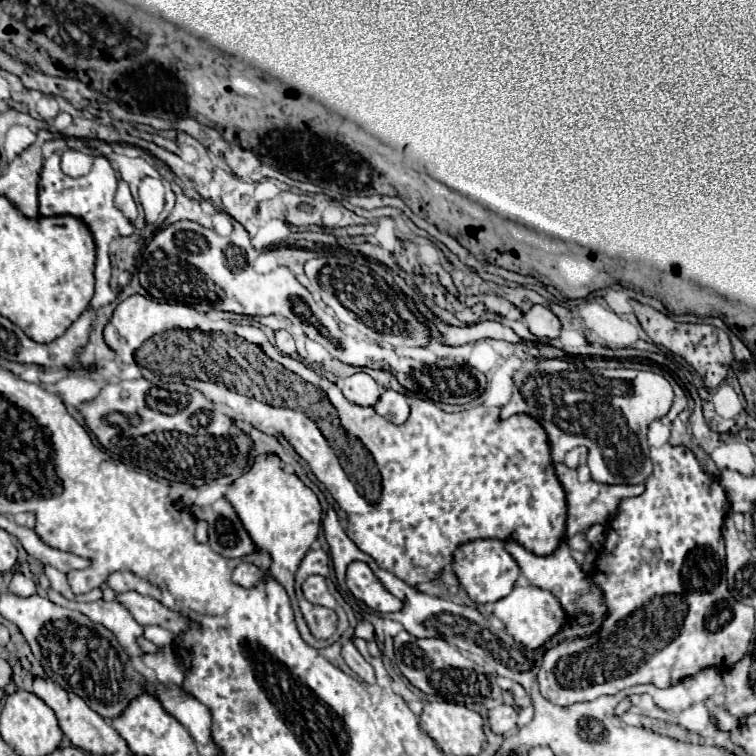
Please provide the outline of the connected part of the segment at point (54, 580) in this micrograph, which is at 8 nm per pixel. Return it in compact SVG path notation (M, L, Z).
M44 567L44 573L48 575L48 579L52 583L52 589L62 593L62 573L58 569L54 569L54 567Z

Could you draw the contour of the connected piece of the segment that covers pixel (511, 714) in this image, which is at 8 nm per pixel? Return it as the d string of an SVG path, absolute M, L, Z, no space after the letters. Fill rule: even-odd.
M498 705L488 711L488 725L498 735L516 731L516 719L518 719L518 713L510 705Z

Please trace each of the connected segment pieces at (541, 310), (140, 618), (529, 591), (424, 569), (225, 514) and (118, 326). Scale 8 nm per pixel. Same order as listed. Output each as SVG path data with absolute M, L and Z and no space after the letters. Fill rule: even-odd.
M534 305L524 315L524 321L526 321L526 327L530 329L530 333L536 335L540 341L548 341L548 339L560 337L560 331L562 331L560 319L544 305Z
M136 591L116 593L116 601L122 603L142 627L158 625L158 627L164 627L164 629L172 631L174 635L178 635L180 631L184 631L188 627L186 617L170 611L160 601L156 601L152 597L146 597L146 595L140 595Z
M534 585L514 587L510 595L502 597L500 601L494 603L492 613L504 623L508 635L512 635L514 641L524 645L526 649L542 647L568 621L564 609L558 605L558 599L550 591L544 591Z
M250 325L250 341L266 347L262 351L272 361L282 363L286 369L294 369L294 373L298 373L304 381L314 383L316 387L326 391L329 401L332 401L332 405L336 407L340 424L346 429L347 434L364 443L364 447L372 453L378 465L378 471L382 475L382 495L376 505L372 505L362 495L358 495L356 487L342 471L332 445L320 435L320 429L306 413L270 407L262 401L256 401L229 390L223 383L219 385L214 382L188 379L187 385L201 391L213 404L230 407L237 415L241 415L244 421L252 423L256 429L268 435L282 433L286 441L296 449L296 453L310 465L316 479L324 483L324 487L330 491L330 495L340 505L340 509L346 511L348 523L350 523L346 529L348 537L364 553L374 557L380 567L396 573L408 585L416 585L416 583L438 579L442 567L452 563L454 549L472 539L484 537L484 539L506 541L512 537L512 533L516 533L516 541L536 555L550 555L560 545L566 529L564 527L566 497L554 473L546 431L534 417L520 413L500 421L498 407L494 407L494 413L470 413L470 409L460 413L446 413L434 401L424 401L416 397L410 404L408 421L402 425L390 425L390 421L386 421L384 417L378 417L372 407L360 407L350 403L334 383L318 375L314 369L306 367L302 361L282 355L274 345L270 345L262 329Z
M218 499L208 507L192 507L192 515L208 523L210 547L222 557L244 557L256 551L254 541L226 499Z
M132 295L124 299L112 313L110 321L104 327L104 341L106 345L122 357L124 363L134 361L134 351L150 339L154 333L160 333L162 329L202 329L202 331L214 331L218 325L210 325L210 319L204 313L196 313L192 307L186 305L170 305L170 303L158 303L152 299L146 299L142 295Z

